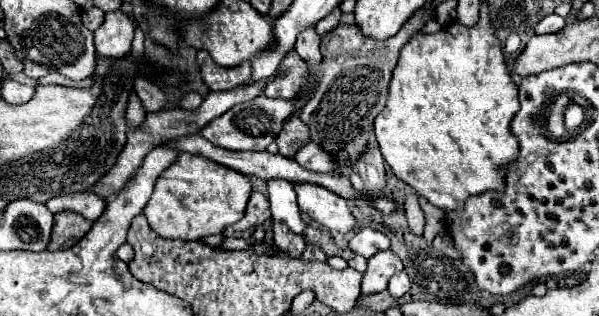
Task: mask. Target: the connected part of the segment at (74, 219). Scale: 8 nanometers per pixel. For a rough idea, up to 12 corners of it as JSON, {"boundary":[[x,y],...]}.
{"boundary":[[75,212],[55,214],[47,250],[75,246],[91,222]]}

